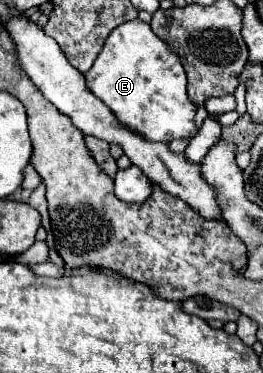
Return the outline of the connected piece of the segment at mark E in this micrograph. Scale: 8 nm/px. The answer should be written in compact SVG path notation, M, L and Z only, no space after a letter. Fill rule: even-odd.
M134 19L128 21L120 27L116 27L112 31L112 35L108 35L104 49L100 51L100 55L96 57L94 65L84 73L86 77L86 85L88 89L100 97L110 109L112 113L116 113L118 121L126 127L130 127L132 131L136 129L140 135L144 135L144 139L148 141L162 141L162 143L170 143L174 139L186 139L186 137L194 137L196 127L194 127L194 115L196 115L196 107L192 105L192 101L188 99L186 93L186 75L184 75L184 67L180 65L180 59L176 59L176 53L170 51L166 47L164 41L160 41L148 23Z

